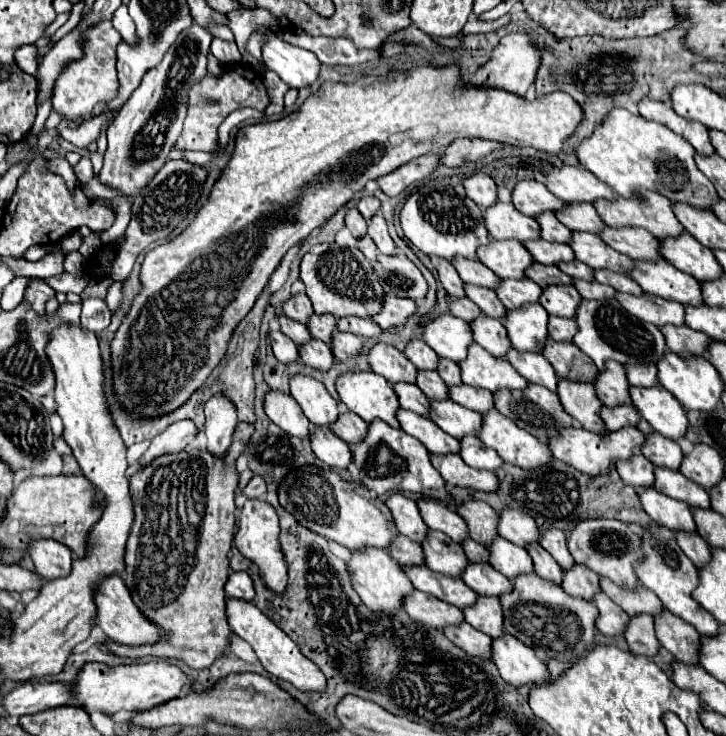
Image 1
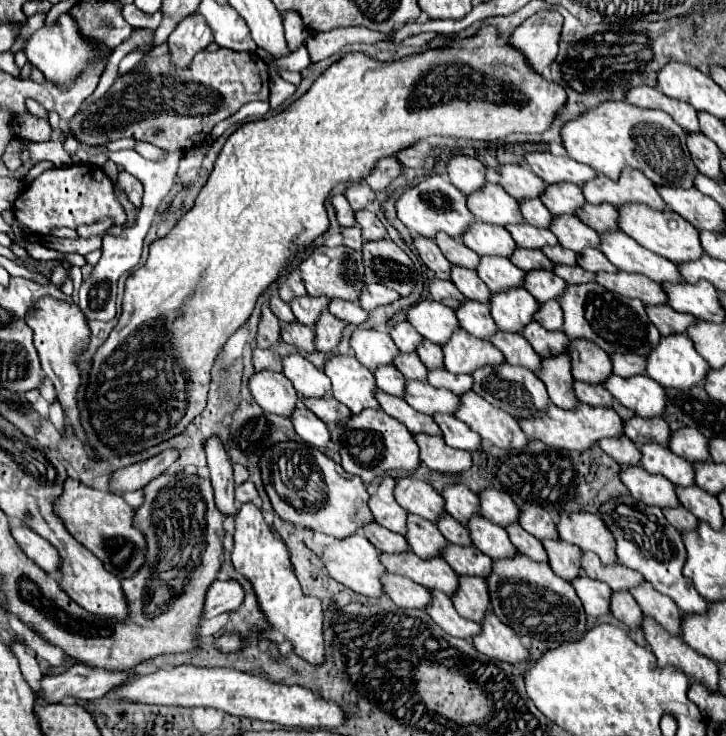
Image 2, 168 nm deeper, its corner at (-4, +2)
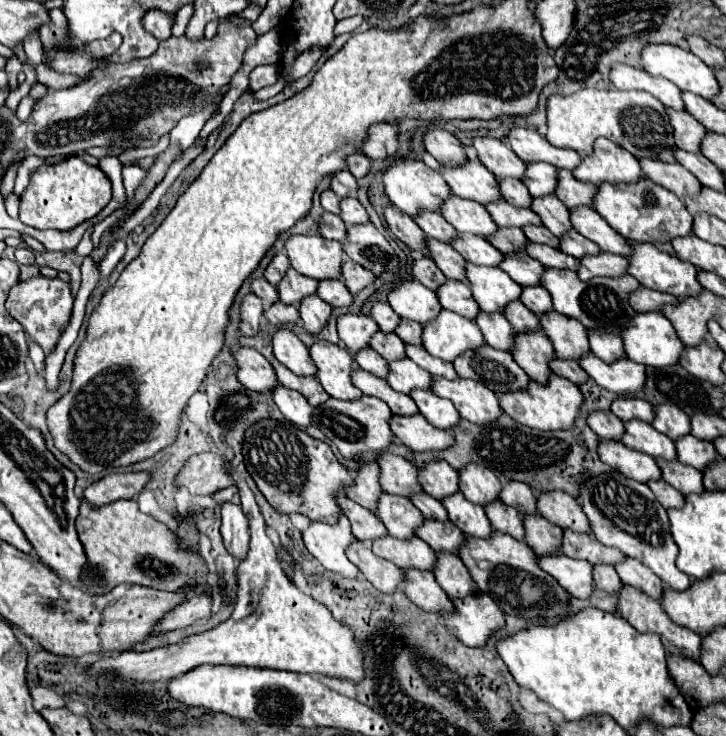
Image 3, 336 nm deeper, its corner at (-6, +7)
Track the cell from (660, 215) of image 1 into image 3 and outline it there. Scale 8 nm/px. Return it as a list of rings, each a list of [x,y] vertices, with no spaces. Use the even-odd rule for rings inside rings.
[[[598,138],[596,144],[594,144],[594,154],[582,158],[582,164],[576,168],[574,176],[576,176],[576,180],[586,182],[586,184],[594,184],[594,186],[600,186],[604,182],[610,182],[610,184],[636,184],[636,180],[642,180],[642,168],[640,168],[640,162],[628,150],[612,144],[610,140]]]

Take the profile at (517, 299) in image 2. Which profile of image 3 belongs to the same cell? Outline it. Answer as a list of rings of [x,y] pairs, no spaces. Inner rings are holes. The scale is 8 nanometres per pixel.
[[[468,264],[466,276],[472,286],[472,296],[478,302],[480,310],[492,314],[500,312],[504,314],[504,308],[510,302],[520,300],[522,286],[516,284],[504,270],[500,268],[486,268]]]

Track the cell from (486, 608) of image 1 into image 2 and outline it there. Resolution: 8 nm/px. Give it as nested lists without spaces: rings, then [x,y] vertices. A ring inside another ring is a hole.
[[[458,575],[458,589],[450,597],[454,609],[470,621],[480,621],[484,613],[490,609],[490,597],[486,589],[486,581],[482,577],[462,577]]]

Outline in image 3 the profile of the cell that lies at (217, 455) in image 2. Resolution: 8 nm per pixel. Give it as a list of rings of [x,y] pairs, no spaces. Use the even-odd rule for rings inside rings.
[[[224,502],[222,508],[220,508],[220,516],[222,516],[222,526],[220,526],[220,532],[222,532],[222,538],[224,538],[224,544],[228,548],[228,552],[242,560],[248,552],[248,520],[242,512],[240,506],[232,504],[232,502]]]

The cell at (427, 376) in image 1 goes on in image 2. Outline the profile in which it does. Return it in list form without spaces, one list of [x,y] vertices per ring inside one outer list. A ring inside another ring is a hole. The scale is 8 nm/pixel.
[[[398,353],[398,357],[394,357],[394,367],[408,379],[426,379],[426,365],[418,361],[416,353]]]

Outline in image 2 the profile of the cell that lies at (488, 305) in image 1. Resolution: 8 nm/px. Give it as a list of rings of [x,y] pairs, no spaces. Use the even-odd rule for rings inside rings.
[[[452,265],[450,279],[454,281],[454,285],[458,287],[458,291],[460,291],[464,297],[474,299],[474,301],[482,301],[482,303],[488,301],[490,291],[486,289],[484,281],[476,275],[474,269],[460,267],[460,265]]]

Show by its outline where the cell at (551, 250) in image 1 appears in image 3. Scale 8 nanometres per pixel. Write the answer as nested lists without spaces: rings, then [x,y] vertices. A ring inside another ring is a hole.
[[[504,200],[500,202],[494,202],[494,204],[488,204],[486,210],[490,212],[492,220],[498,224],[498,226],[504,226],[504,228],[524,228],[528,224],[536,224],[536,226],[544,226],[540,224],[540,216],[536,216],[536,212],[528,210],[528,208],[516,208]]]

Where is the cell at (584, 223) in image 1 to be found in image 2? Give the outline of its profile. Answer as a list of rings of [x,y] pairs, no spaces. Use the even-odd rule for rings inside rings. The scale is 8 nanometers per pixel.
[[[566,181],[556,183],[556,185],[546,185],[540,199],[552,215],[562,215],[562,213],[574,215],[576,209],[580,209],[586,201],[582,197],[582,189],[574,183],[566,183]]]

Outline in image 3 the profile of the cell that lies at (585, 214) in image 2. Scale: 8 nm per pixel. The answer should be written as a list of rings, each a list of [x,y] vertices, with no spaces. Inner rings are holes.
[[[560,170],[558,176],[558,188],[556,188],[556,196],[570,208],[578,208],[578,206],[592,206],[592,200],[596,198],[596,188],[592,184],[582,184],[578,182],[572,172],[568,170]]]

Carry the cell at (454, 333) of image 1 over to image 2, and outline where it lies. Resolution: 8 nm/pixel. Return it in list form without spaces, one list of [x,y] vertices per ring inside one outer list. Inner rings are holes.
[[[420,299],[412,307],[408,307],[406,319],[424,339],[436,345],[450,339],[450,333],[454,333],[454,329],[458,327],[454,311],[432,299]]]

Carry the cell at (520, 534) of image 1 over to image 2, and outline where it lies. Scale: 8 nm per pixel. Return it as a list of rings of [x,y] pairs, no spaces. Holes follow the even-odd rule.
[[[488,487],[478,493],[480,499],[480,515],[500,527],[510,521],[518,521],[518,505],[500,489]]]

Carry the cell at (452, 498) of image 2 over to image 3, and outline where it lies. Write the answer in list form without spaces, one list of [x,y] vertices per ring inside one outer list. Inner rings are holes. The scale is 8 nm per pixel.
[[[444,460],[426,464],[420,470],[420,482],[424,492],[436,500],[444,500],[458,492],[458,472]]]

